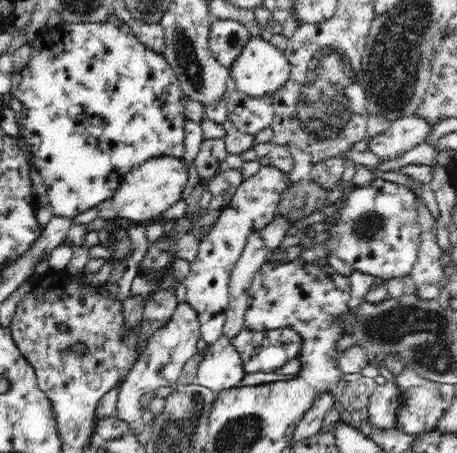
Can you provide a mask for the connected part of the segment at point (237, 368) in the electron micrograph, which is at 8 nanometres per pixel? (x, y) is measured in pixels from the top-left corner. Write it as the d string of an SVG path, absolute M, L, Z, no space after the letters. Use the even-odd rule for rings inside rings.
M222 336L216 343L209 345L208 350L204 353L197 367L195 383L219 393L221 390L241 385L243 374L244 369L239 352L235 350L231 341Z

